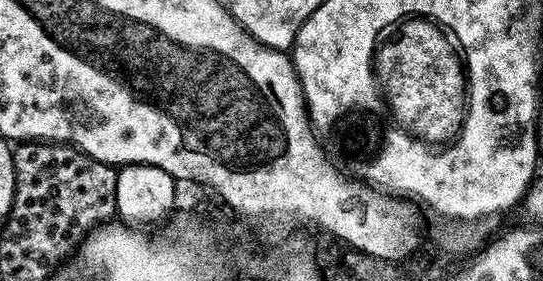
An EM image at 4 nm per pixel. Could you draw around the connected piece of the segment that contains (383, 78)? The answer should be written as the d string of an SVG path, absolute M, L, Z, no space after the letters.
M412 17L410 19L404 19L393 31L393 36L385 43L385 41L377 48L374 53L374 75L378 83L378 87L382 91L382 95L386 104L394 116L392 118L402 129L413 129L416 133L426 132L425 135L428 139L437 140L441 136L442 143L450 143L454 138L457 137L458 131L461 130L461 122L465 118L465 100L467 97L467 87L465 85L465 67L463 65L463 59L454 43L446 36L446 33L433 23L429 19Z

